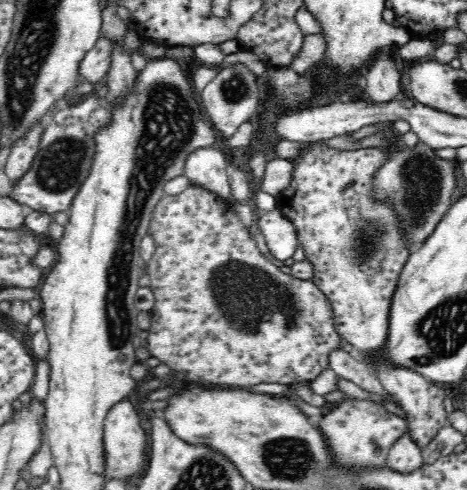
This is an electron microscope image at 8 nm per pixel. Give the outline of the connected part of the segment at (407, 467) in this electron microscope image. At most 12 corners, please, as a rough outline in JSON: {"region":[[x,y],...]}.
{"region":[[404,434],[386,466],[410,474],[423,465],[422,450]]}

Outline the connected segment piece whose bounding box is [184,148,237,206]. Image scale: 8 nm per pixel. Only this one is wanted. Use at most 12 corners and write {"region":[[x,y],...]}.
{"region":[[220,149],[190,154],[184,180],[237,203]]}

